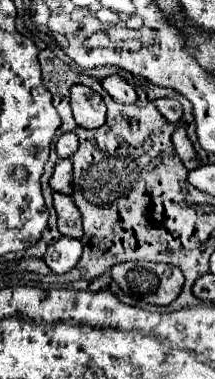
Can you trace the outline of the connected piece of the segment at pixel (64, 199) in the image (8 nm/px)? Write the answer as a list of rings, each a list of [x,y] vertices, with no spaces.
[[[54,193],[54,209],[56,209],[56,215],[58,215],[58,231],[60,231],[64,237],[82,239],[82,237],[84,237],[82,217],[80,217],[80,211],[78,211],[78,207],[74,205],[72,197]]]

